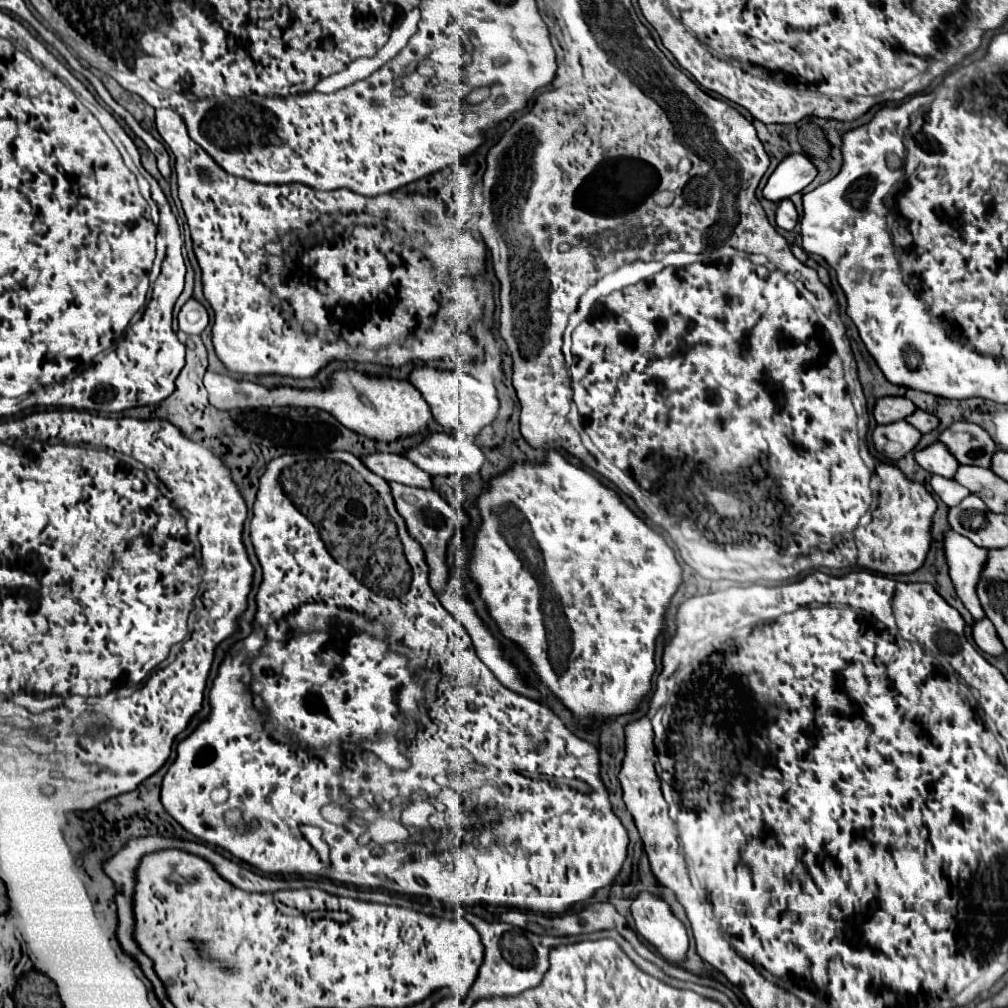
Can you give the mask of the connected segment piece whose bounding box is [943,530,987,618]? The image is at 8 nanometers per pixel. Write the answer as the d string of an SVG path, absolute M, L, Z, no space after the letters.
M947 530L943 534L943 550L955 594L959 596L963 606L973 614L973 618L983 618L985 612L977 602L973 586L977 584L977 574L981 572L981 562L985 562L987 550L973 546L969 538L963 538L953 530Z

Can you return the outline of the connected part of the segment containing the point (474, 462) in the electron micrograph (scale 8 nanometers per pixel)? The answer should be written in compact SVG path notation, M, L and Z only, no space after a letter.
M431 432L427 438L403 452L415 466L431 476L473 476L487 464L483 450L469 438Z

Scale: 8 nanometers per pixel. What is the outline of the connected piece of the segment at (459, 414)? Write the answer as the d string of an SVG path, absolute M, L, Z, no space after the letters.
M419 366L409 374L409 382L421 392L423 400L429 404L433 418L445 426L453 428L455 432L477 436L481 432L493 434L493 420L499 410L499 400L493 384L481 384L473 376L465 374L463 370L435 370L429 366Z

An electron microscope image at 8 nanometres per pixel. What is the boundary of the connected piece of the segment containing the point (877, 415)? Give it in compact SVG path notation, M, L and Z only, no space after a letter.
M899 396L879 398L873 408L873 418L877 424L891 424L897 420L905 420L909 414L913 414L913 410L917 408L907 398L899 398Z

